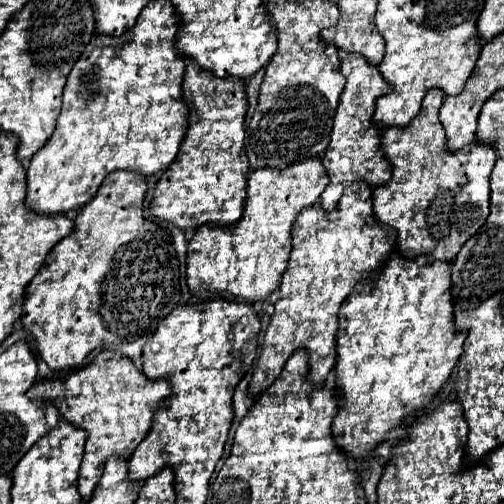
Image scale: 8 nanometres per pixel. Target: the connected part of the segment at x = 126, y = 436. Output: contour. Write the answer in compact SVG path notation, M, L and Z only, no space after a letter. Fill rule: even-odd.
M100 352L88 366L66 376L64 380L40 380L36 396L44 396L56 404L62 418L82 426L88 432L86 450L80 466L78 492L84 502L90 500L108 456L128 458L150 430L156 406L170 394L168 380L150 380L134 362L120 352Z

